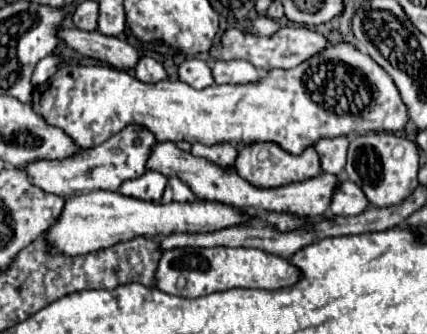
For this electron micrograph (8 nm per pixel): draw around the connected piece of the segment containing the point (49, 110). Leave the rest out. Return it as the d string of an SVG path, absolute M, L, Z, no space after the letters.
M347 41L329 43L311 59L293 69L269 69L265 77L243 85L213 85L207 89L191 89L183 81L159 81L155 85L141 83L129 71L117 71L107 65L61 65L55 77L33 91L33 109L55 127L61 127L71 139L83 147L95 147L119 133L123 125L135 121L153 131L157 141L189 141L203 145L233 143L237 147L253 143L277 143L291 155L303 153L319 139L339 135L367 135L373 131L403 131L409 121L407 105L395 81L367 53L361 53Z

